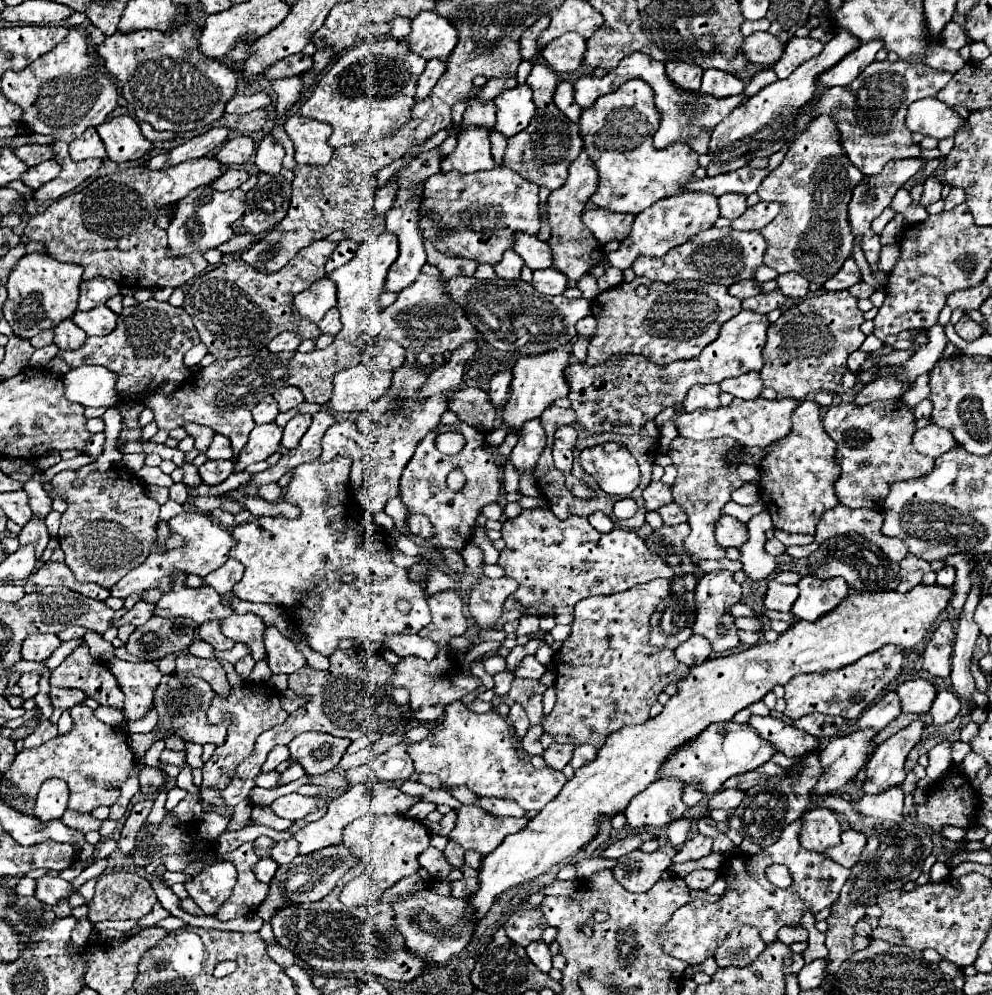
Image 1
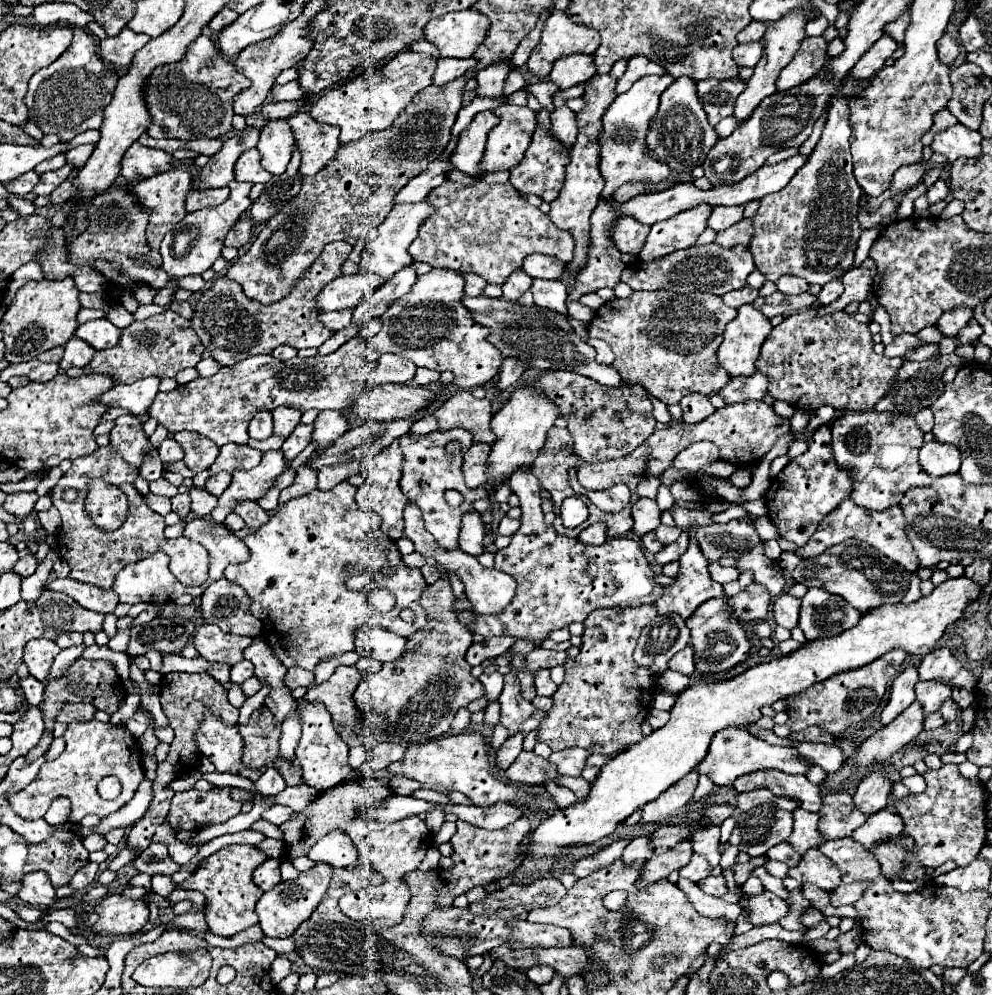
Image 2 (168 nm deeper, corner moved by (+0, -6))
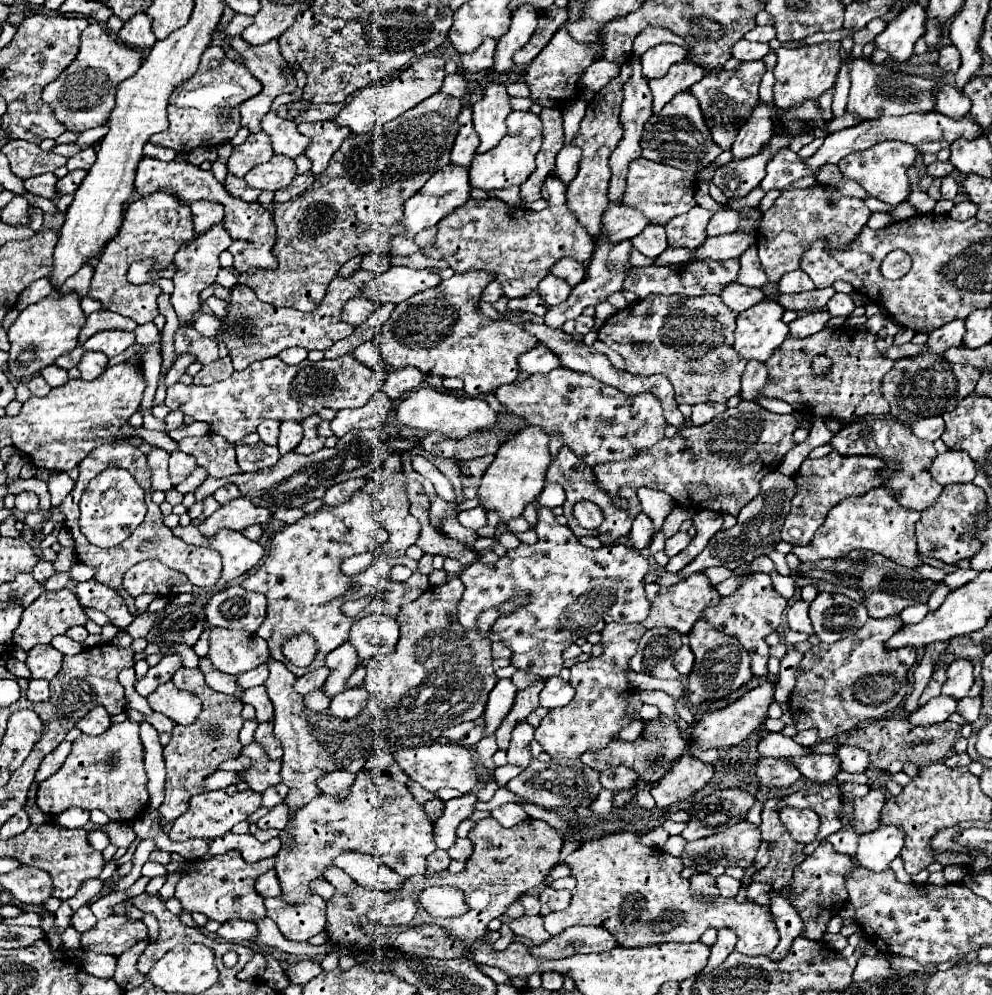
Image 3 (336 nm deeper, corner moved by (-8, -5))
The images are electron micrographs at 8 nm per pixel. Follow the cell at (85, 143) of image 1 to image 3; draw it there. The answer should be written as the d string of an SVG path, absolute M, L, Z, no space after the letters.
M86 148L86 150L80 150L76 156L68 158L66 168L68 168L68 170L78 170L78 168L90 170L94 162L96 162L96 150L94 150L94 148Z

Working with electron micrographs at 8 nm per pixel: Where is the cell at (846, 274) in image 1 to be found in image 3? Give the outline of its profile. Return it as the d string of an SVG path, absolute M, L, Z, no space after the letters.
M836 294L828 302L828 306L826 306L826 310L828 310L830 316L842 316L842 318L848 318L854 312L854 308L856 306L852 304L852 300L850 300L848 294Z

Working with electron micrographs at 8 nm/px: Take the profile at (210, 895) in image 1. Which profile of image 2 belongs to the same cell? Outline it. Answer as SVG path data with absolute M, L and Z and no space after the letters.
M192 907L190 911L176 915L172 925L180 927L180 929L188 929L188 931L196 931L196 933L206 933L208 925L206 925L206 911L204 909L196 909Z

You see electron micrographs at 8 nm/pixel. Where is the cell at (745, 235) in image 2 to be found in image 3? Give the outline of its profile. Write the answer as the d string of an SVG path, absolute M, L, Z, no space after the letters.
M724 234L716 238L706 238L706 242L694 252L694 260L730 260L740 258L744 250L752 244L754 234Z

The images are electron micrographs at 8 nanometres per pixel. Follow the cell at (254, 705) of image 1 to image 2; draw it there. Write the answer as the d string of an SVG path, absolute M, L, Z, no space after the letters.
M264 705L250 715L250 721L246 725L238 725L238 731L244 739L244 767L256 769L262 765L272 765L278 755L280 725L282 723L274 723L274 713L270 713L270 709Z

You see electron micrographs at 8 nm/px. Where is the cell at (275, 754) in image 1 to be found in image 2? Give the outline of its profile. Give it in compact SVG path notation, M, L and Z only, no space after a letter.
M268 767L262 777L256 781L256 791L260 795L278 795L286 787L286 781L282 779L280 771L276 767Z

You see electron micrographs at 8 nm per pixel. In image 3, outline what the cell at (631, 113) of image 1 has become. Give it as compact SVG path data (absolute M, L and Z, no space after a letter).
M686 58L678 64L674 64L664 78L650 80L650 88L654 94L654 112L660 112L676 94L690 90L694 82L698 82L704 76L704 68L696 64L694 60Z

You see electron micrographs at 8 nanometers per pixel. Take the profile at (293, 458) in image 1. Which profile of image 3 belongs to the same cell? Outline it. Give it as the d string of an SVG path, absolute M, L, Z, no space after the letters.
M378 390L362 408L346 408L336 414L332 420L332 432L342 438L352 430L364 428L378 428L382 426L392 412L392 400L386 396L384 390Z

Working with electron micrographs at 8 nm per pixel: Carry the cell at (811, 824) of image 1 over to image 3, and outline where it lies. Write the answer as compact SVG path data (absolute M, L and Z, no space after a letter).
M786 806L780 812L780 820L796 842L804 842L804 844L814 842L820 826L820 818L814 810L800 810L794 806Z

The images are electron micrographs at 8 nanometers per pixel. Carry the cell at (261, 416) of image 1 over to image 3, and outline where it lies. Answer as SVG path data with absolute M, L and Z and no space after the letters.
M264 420L264 422L258 426L260 440L262 440L264 444L274 446L276 440L278 440L278 430L280 430L280 424L278 424L276 420Z

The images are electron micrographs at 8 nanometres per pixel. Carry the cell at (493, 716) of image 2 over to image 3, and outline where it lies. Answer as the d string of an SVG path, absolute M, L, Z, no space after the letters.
M486 736L486 738L482 738L478 744L476 744L476 758L478 758L478 762L484 766L484 768L488 768L488 770L494 770L496 768L496 764L492 762L492 754L498 750L498 746L496 746L496 740L494 740L494 736Z

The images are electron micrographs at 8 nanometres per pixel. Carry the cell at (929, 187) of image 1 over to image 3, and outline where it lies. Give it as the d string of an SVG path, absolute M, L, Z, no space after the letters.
M944 176L944 178L942 178L942 198L952 200L956 194L958 194L958 184L956 184L956 180L954 180L952 176Z

